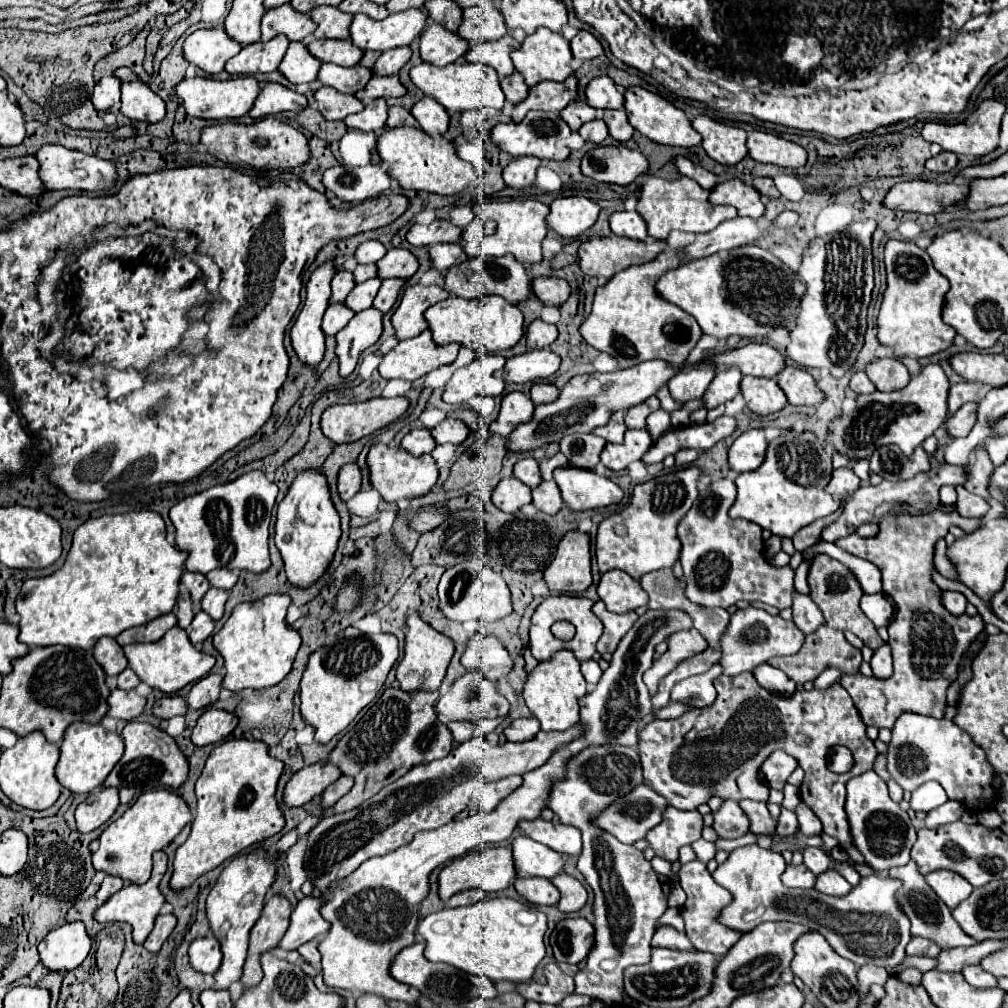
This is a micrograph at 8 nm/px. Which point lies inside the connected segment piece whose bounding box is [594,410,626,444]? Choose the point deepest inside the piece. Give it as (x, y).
(614, 431)

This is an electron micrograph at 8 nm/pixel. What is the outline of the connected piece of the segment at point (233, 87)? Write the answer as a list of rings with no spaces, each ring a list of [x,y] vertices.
[[[194,76],[194,78],[184,78],[176,86],[176,94],[178,94],[180,102],[186,106],[186,112],[190,116],[210,118],[210,120],[230,120],[230,118],[244,116],[252,108],[258,92],[260,92],[260,86],[254,76],[236,76],[230,80]]]

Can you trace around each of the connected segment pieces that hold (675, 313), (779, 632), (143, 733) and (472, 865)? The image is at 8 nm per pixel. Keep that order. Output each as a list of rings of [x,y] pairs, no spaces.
[[[668,250],[658,254],[652,262],[630,266],[614,274],[604,286],[598,286],[592,312],[580,326],[582,338],[596,350],[618,358],[620,368],[630,368],[656,358],[676,366],[684,364],[690,350],[700,340],[702,330],[694,324],[692,316],[686,316],[682,308],[674,308],[674,304],[662,300],[654,290],[658,276],[664,276],[682,262],[682,250]]]
[[[746,608],[746,610],[736,610],[730,616],[730,624],[726,626],[726,632],[722,634],[722,674],[726,676],[736,676],[746,670],[754,670],[756,666],[768,662],[774,656],[788,656],[796,654],[802,648],[804,642],[804,632],[794,624],[794,620],[784,620],[780,616],[770,616],[766,610],[756,610],[756,608]]]
[[[128,722],[122,730],[122,738],[126,744],[124,756],[120,762],[114,766],[110,776],[106,778],[104,786],[114,786],[120,790],[120,802],[130,804],[136,796],[140,796],[146,790],[156,790],[156,788],[180,788],[186,782],[188,776],[188,760],[184,752],[178,748],[174,738],[166,734],[164,730],[144,724],[144,722]]]
[[[484,846],[484,848],[476,848],[460,858],[454,858],[442,872],[438,878],[438,894],[442,900],[448,900],[452,894],[460,892],[460,890],[470,890],[470,888],[480,888],[486,894],[490,892],[500,892],[506,890],[516,878],[516,866],[514,866],[514,858],[510,852],[510,846]]]

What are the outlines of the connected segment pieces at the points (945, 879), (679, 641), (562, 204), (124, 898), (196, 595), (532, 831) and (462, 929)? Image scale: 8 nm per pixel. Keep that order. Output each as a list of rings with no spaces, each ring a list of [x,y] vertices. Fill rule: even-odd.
[[[946,870],[930,872],[926,876],[926,882],[950,910],[956,908],[962,900],[966,900],[972,892],[972,886],[966,884],[966,880],[962,880],[962,876],[946,872]]]
[[[694,628],[690,630],[682,630],[676,632],[674,636],[668,636],[668,652],[664,652],[664,658],[658,658],[652,668],[644,674],[644,684],[648,686],[648,692],[654,696],[656,688],[658,688],[658,680],[662,676],[666,676],[670,670],[676,668],[676,664],[680,664],[682,660],[706,650],[706,640],[702,638],[702,634]]]
[[[564,196],[550,204],[548,226],[564,238],[576,238],[598,218],[600,206],[584,196]]]
[[[160,850],[160,852],[154,852],[152,860],[154,860],[154,868],[152,868],[152,876],[150,876],[150,880],[148,880],[146,884],[126,884],[120,892],[116,892],[114,896],[110,896],[110,900],[106,900],[106,902],[94,912],[94,918],[96,918],[98,922],[104,922],[104,924],[106,924],[106,922],[128,922],[128,924],[132,924],[132,936],[134,936],[134,942],[136,942],[136,944],[142,944],[142,942],[148,938],[148,934],[152,932],[154,920],[156,920],[156,916],[158,916],[162,904],[166,902],[166,900],[164,900],[164,894],[160,892],[160,880],[162,880],[162,876],[164,876],[164,872],[166,872],[166,862],[168,862],[168,858],[166,858],[166,854]]]
[[[184,572],[182,584],[186,584],[186,588],[190,590],[190,596],[192,596],[192,602],[194,602],[194,610],[198,612],[200,610],[200,600],[206,594],[206,590],[210,588],[206,576],[198,574],[198,572]]]
[[[542,818],[522,820],[518,826],[528,838],[550,846],[556,852],[570,854],[570,856],[578,856],[582,852],[580,830],[574,826],[566,826],[566,824],[560,824],[556,820],[548,822]]]
[[[484,898],[472,906],[460,906],[460,908],[444,908],[440,912],[434,912],[426,916],[418,932],[426,940],[424,956],[430,962],[444,962],[450,966],[456,966],[470,974],[480,974],[490,978],[492,982],[498,980],[510,980],[510,982],[528,982],[536,970],[536,966],[542,962],[546,948],[544,948],[544,932],[546,932],[546,914],[530,904],[512,898]]]

